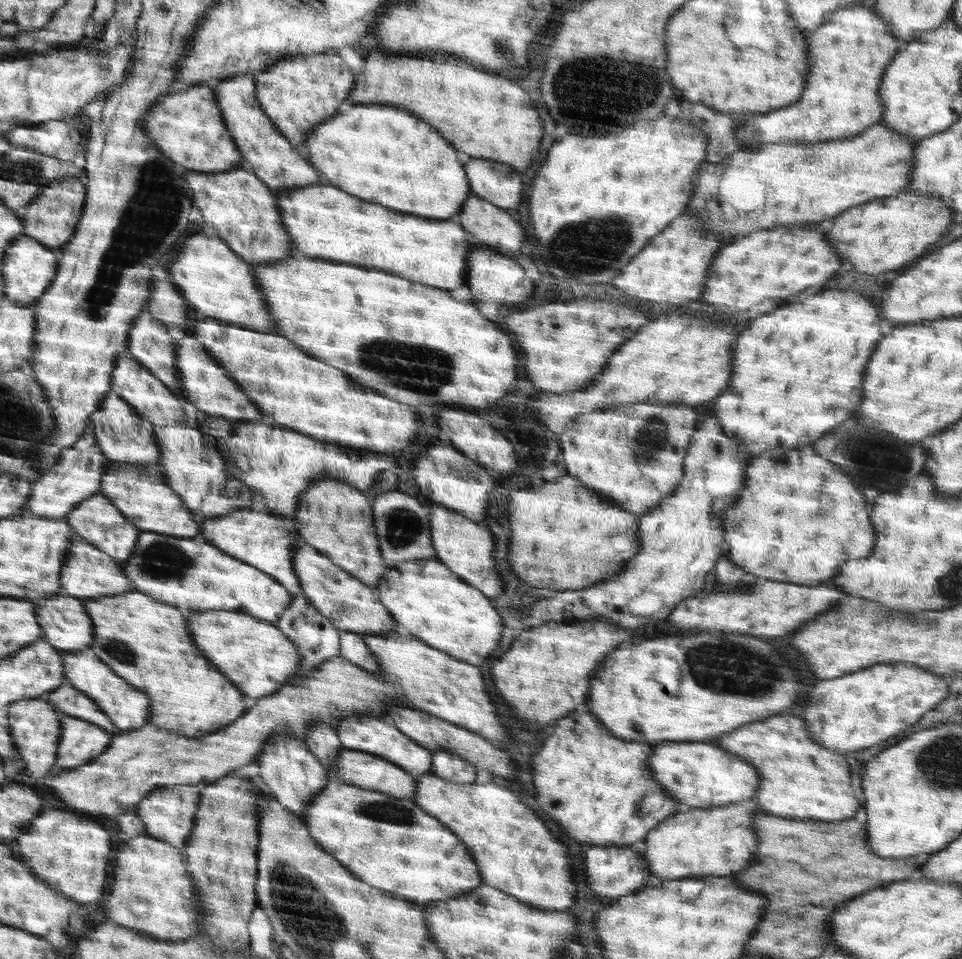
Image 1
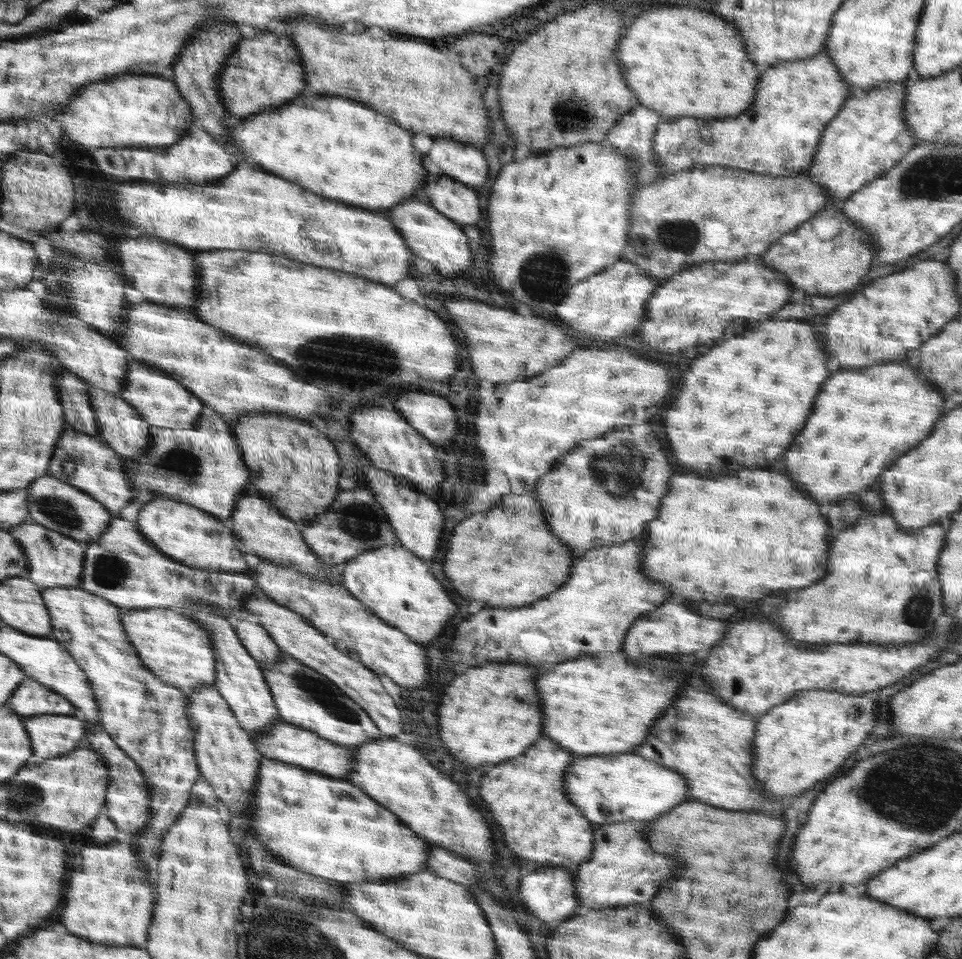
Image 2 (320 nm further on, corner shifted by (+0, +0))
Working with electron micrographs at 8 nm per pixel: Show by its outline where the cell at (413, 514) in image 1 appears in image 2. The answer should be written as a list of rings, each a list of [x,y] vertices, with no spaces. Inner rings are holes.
[[[341,490],[325,513],[300,527],[302,538],[309,545],[309,549],[328,564],[340,564],[367,550],[399,544],[388,515],[370,490]]]

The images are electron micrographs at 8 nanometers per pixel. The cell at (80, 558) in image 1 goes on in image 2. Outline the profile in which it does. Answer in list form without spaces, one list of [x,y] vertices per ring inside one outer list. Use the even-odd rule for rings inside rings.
[[[24,522],[10,527],[9,533],[24,547],[26,558],[29,561],[27,577],[30,582],[37,583],[41,588],[79,587],[81,576],[84,573],[85,550],[87,543],[67,535],[50,530],[36,522]]]

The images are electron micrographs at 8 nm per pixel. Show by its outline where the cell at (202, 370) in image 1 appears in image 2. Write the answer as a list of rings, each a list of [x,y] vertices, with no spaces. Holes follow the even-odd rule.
[[[131,360],[129,366],[126,386],[118,396],[130,403],[130,406],[137,410],[138,415],[142,416],[146,423],[161,428],[182,430],[195,429],[198,426],[206,407],[198,396],[188,391],[181,383],[178,383],[178,380],[170,378],[170,375],[152,369],[140,363],[140,360]]]

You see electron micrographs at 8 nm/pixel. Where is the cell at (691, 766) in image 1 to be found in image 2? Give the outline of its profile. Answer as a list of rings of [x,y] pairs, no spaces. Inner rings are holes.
[[[633,752],[581,756],[565,768],[565,793],[569,801],[597,826],[628,820],[650,821],[687,798],[685,778],[667,766]]]

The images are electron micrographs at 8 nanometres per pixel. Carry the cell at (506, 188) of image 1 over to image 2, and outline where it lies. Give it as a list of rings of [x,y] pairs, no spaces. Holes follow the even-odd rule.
[[[440,136],[432,139],[433,144],[426,157],[442,174],[476,188],[486,182],[489,166],[480,148]]]

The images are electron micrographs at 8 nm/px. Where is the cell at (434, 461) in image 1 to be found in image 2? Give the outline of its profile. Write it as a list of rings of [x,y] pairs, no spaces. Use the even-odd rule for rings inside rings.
[[[362,406],[353,412],[350,418],[354,444],[370,460],[369,464],[379,469],[391,472],[393,475],[406,476],[422,488],[428,488],[432,496],[438,494],[440,482],[444,480],[444,470],[440,460],[436,458],[434,446],[416,428],[410,426],[408,420],[391,408],[378,408],[378,406]]]

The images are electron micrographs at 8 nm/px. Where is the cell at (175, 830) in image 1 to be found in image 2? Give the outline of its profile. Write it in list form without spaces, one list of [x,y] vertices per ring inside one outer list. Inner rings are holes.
[[[90,725],[90,734],[87,734],[90,749],[99,754],[105,765],[109,767],[109,788],[105,794],[106,812],[109,819],[117,826],[124,837],[128,834],[135,840],[140,836],[141,828],[147,823],[149,817],[149,784],[142,776],[138,765],[110,738],[100,725]],[[138,834],[138,836],[136,836]]]

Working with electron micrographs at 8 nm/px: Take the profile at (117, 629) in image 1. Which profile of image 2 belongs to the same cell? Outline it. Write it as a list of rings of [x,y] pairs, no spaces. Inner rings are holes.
[[[80,587],[42,588],[41,594],[46,594],[45,605],[50,606],[50,618],[54,618],[54,634],[48,634],[48,636],[62,644],[62,647],[66,648],[66,652],[69,652],[70,656],[74,659],[74,662],[85,672],[90,686],[92,687],[96,704],[98,705],[99,725],[110,735],[110,738],[118,745],[118,748],[121,748],[132,760],[134,760],[142,776],[144,776],[147,784],[149,784],[149,806],[151,806],[149,808],[150,822],[145,824],[146,830],[141,830],[140,836],[134,840],[134,844],[136,844],[136,856],[138,856],[138,860],[140,860],[142,865],[146,866],[146,871],[148,871],[150,863],[154,861],[154,852],[152,852],[154,845],[160,843],[164,834],[172,828],[174,822],[178,821],[178,816],[180,816],[180,812],[184,810],[186,800],[189,799],[190,794],[188,794],[188,792],[192,790],[194,783],[201,775],[200,767],[197,765],[196,748],[194,748],[194,746],[196,746],[196,739],[193,735],[193,727],[189,725],[189,715],[186,714],[185,709],[189,703],[189,691],[181,687],[172,686],[168,682],[162,682],[161,678],[158,678],[156,674],[152,674],[149,671],[149,667],[145,666],[145,663],[141,661],[140,654],[133,648],[132,642],[129,642],[130,639],[126,637],[125,627],[122,626],[121,623],[121,616],[123,614],[120,613],[120,607],[116,606],[114,603],[108,602],[105,598],[94,596],[94,594],[82,590]]]

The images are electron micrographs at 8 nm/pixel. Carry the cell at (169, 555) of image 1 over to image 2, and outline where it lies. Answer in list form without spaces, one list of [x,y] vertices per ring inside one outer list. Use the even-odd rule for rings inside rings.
[[[126,505],[126,510],[122,516],[113,517],[109,522],[108,530],[93,541],[88,541],[88,548],[85,550],[84,573],[81,576],[80,588],[105,598],[108,602],[114,603],[118,607],[126,609],[161,609],[174,606],[186,608],[186,606],[200,605],[210,607],[225,616],[225,619],[233,622],[238,615],[245,615],[243,602],[246,597],[254,595],[262,597],[262,593],[255,585],[252,578],[244,572],[206,572],[190,568],[161,550],[158,550],[152,542],[146,540],[137,527],[138,511]]]

